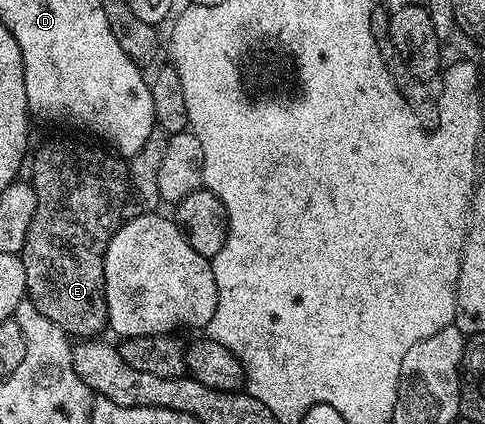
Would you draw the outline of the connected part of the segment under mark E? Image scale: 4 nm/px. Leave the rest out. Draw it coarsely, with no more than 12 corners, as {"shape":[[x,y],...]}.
{"shape":[[52,141],[32,161],[26,297],[72,339],[110,325],[104,252],[119,156]]}

